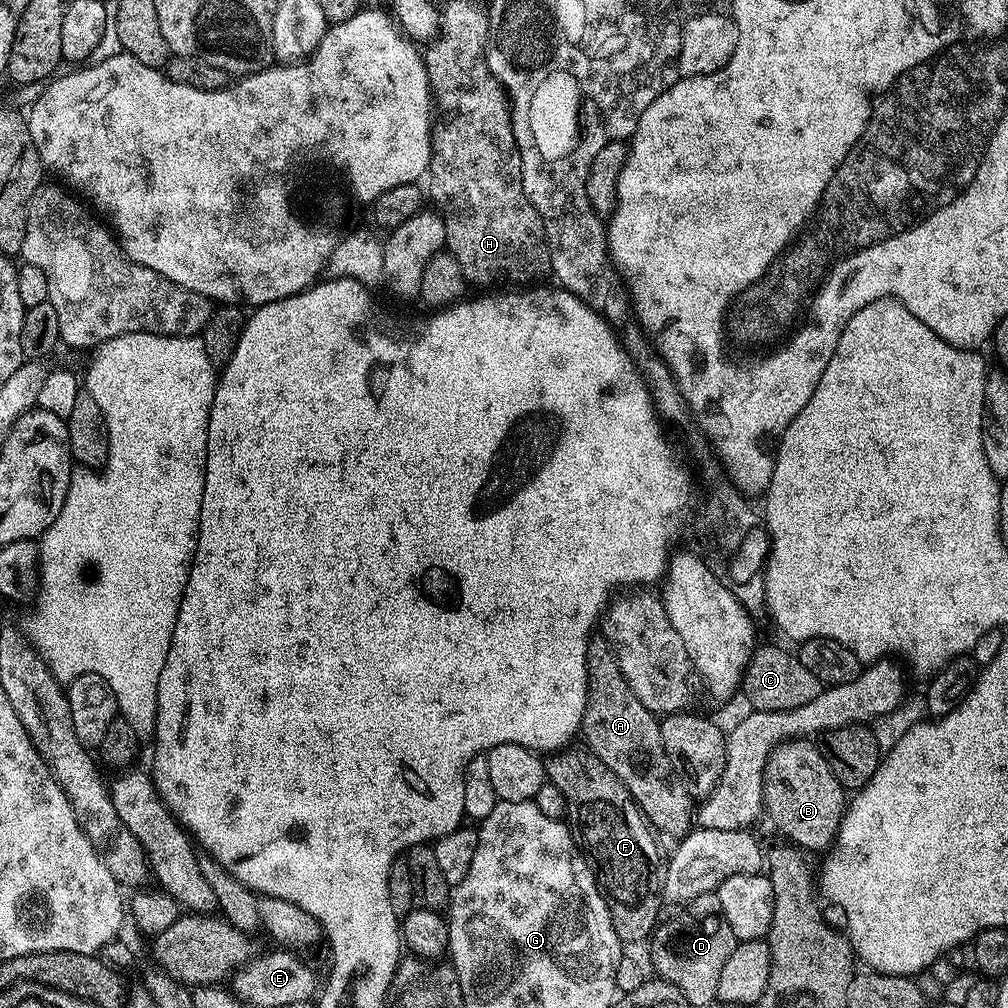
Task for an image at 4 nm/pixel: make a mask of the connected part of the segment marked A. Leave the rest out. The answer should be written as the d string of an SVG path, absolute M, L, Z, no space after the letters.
M593 639L588 646L588 697L586 698L586 710L582 725L582 740L586 743L587 751L593 752L599 760L626 786L626 790L632 796L645 820L653 829L661 828L664 832L680 838L693 827L694 824L694 800L684 789L684 783L676 777L676 771L670 766L670 758L666 758L666 750L662 746L662 734L660 733L660 720L657 713L646 710L642 702L630 690L626 678L620 669L620 663L612 645L607 639Z

